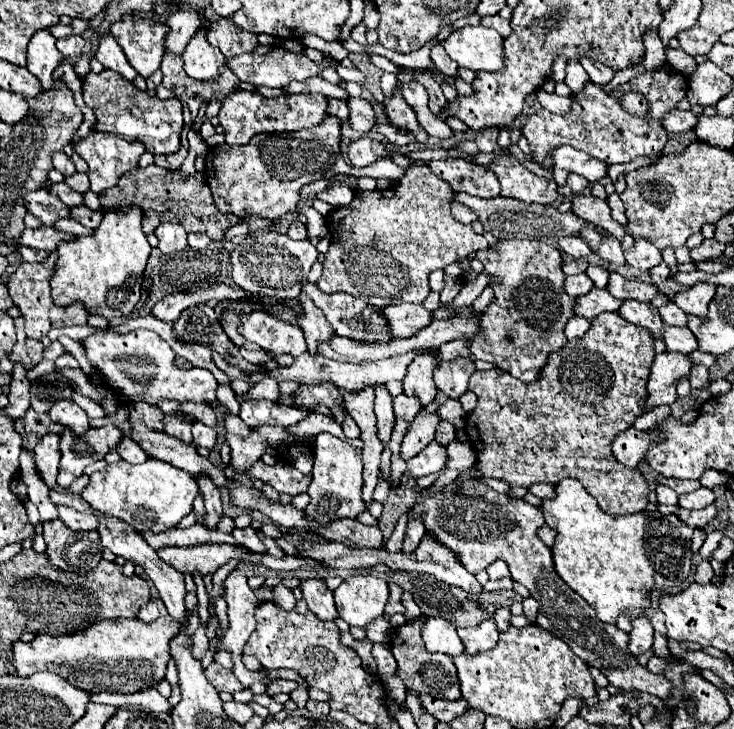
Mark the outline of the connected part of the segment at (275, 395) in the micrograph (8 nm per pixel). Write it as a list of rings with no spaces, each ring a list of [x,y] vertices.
[[[268,376],[264,380],[260,380],[258,384],[254,384],[246,394],[242,396],[236,396],[236,400],[242,404],[244,400],[254,400],[254,398],[266,398],[266,400],[272,400],[276,402],[280,398],[280,386],[278,382],[270,380]]]

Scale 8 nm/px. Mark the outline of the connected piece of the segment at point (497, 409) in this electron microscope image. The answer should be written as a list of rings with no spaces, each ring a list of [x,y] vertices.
[[[604,312],[592,320],[590,330],[582,338],[570,340],[568,346],[548,356],[548,364],[544,364],[534,384],[524,384],[500,368],[476,370],[468,388],[478,396],[478,406],[466,418],[466,434],[478,452],[482,474],[524,488],[540,482],[558,484],[564,478],[572,478],[578,480],[610,516],[644,510],[650,494],[648,482],[638,468],[626,468],[616,462],[612,442],[646,412],[646,384],[656,356],[654,342],[654,336],[650,336],[646,328],[630,324],[620,314]]]

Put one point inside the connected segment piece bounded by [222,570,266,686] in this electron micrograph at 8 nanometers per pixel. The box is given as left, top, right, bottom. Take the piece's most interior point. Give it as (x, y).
(241, 601)

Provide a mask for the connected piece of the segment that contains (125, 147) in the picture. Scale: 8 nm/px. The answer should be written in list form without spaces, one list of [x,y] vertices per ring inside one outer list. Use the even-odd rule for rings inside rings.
[[[90,130],[88,136],[74,142],[72,148],[78,156],[82,156],[88,162],[88,166],[90,166],[88,176],[90,176],[90,184],[92,184],[90,190],[96,192],[96,194],[112,188],[124,172],[138,168],[138,158],[146,152],[146,148],[142,148],[142,144],[138,144],[138,140],[128,142],[120,136],[114,136],[110,132],[98,132],[98,130]]]

